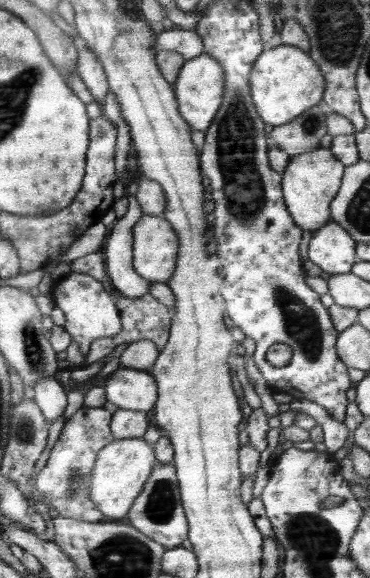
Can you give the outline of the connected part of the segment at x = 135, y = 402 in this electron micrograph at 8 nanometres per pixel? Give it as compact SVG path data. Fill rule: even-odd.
M119 367L105 387L107 400L120 409L148 412L157 406L158 385L149 370Z

